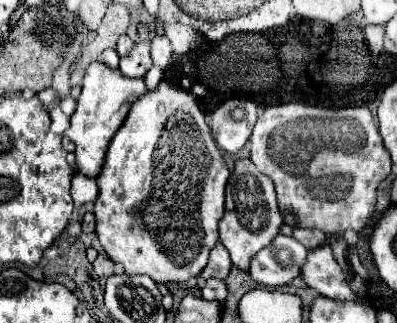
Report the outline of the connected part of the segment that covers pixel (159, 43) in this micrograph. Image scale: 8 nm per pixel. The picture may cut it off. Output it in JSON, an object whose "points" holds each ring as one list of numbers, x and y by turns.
{"points":[[154,37,152,41,152,63,158,67,166,67,172,55,172,45,168,41,168,37]]}

